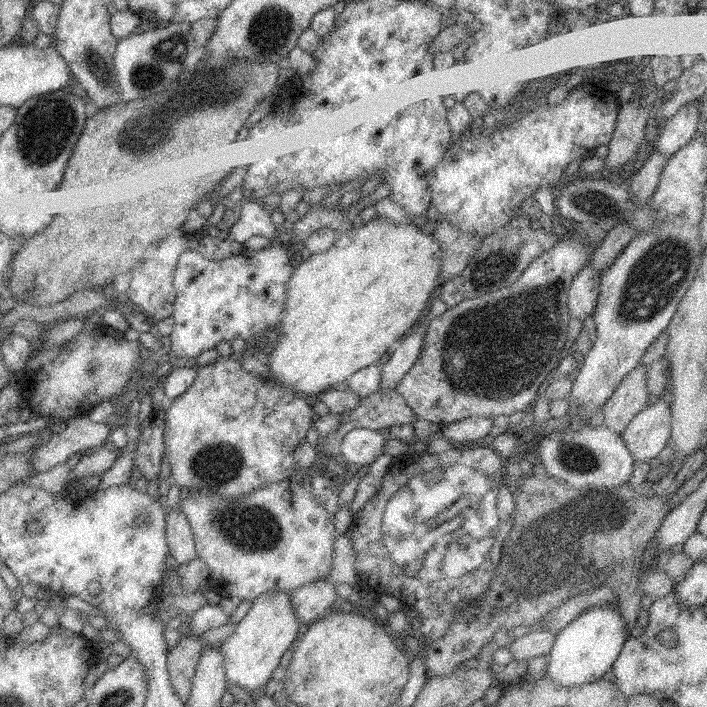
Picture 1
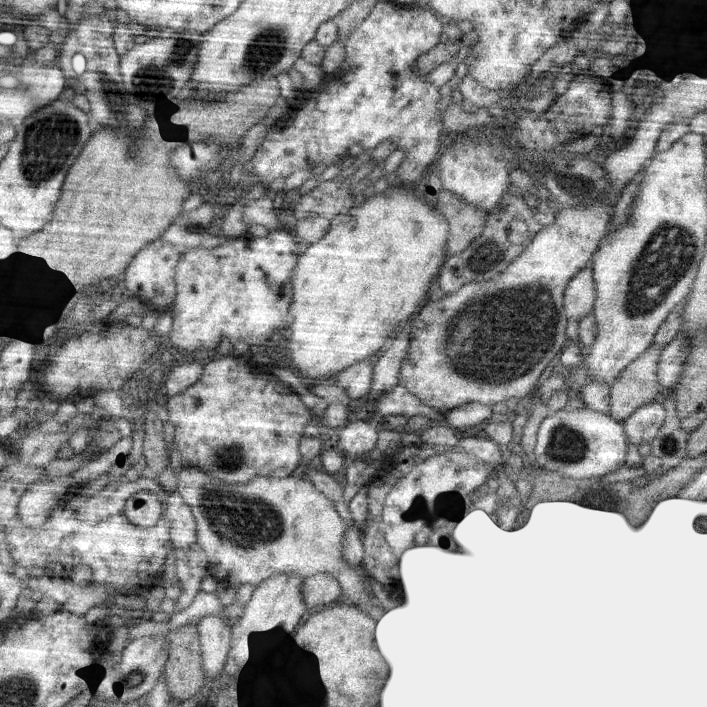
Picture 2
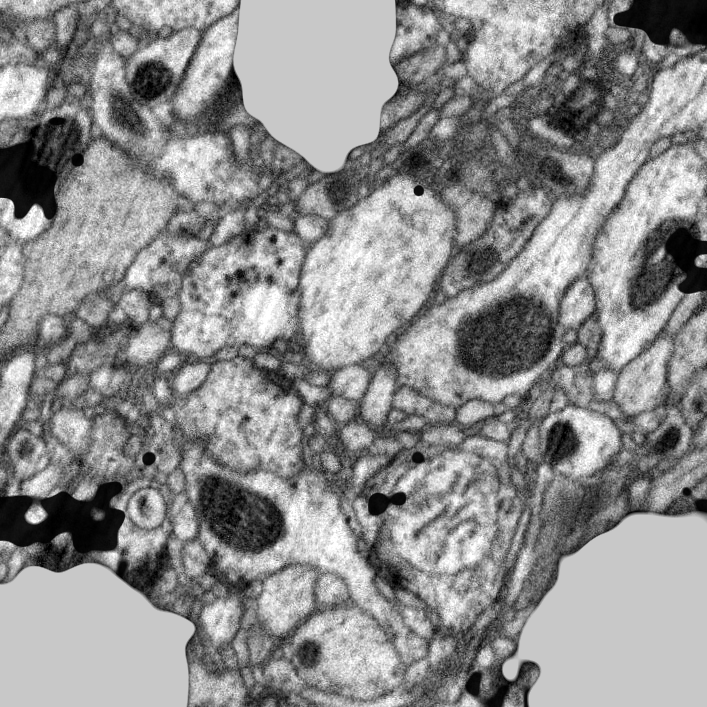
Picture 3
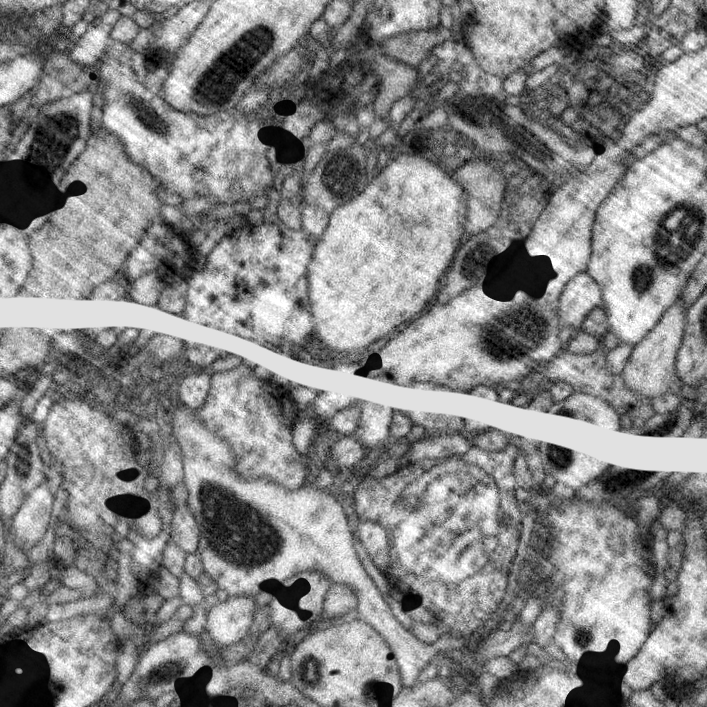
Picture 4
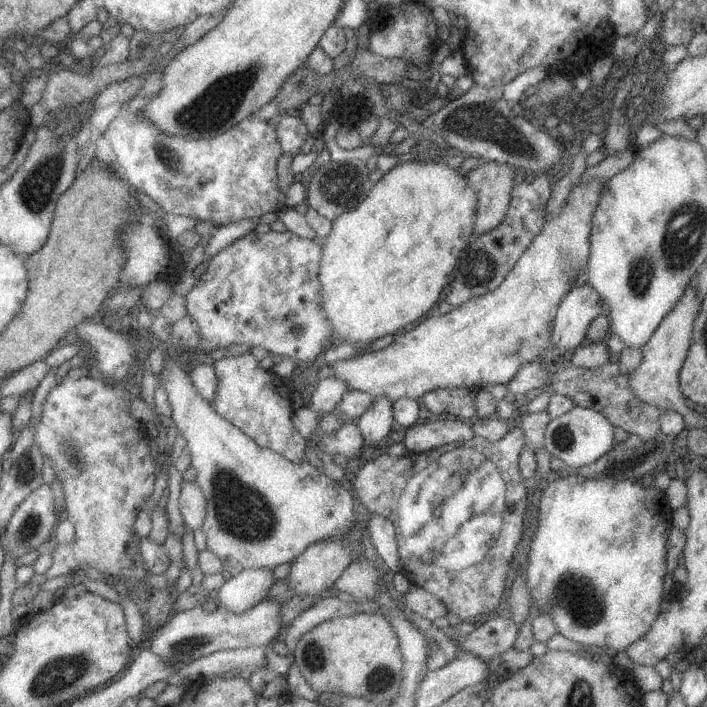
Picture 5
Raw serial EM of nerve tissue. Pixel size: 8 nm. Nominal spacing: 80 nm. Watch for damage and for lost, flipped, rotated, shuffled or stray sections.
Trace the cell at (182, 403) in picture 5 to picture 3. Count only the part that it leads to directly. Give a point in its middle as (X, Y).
(252, 523)

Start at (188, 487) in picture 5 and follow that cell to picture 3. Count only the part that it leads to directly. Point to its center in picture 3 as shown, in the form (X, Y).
(184, 517)

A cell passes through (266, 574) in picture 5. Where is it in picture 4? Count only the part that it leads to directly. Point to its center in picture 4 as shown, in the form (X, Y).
(230, 621)

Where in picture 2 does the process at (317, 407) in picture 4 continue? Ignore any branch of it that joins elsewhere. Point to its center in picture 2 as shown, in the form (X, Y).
(357, 380)

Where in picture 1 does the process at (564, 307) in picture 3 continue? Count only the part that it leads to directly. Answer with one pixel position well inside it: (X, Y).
(583, 296)

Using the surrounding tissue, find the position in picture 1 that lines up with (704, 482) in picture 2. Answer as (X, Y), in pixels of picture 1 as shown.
(706, 492)

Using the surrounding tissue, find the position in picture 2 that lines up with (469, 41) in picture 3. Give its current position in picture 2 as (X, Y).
(469, 41)

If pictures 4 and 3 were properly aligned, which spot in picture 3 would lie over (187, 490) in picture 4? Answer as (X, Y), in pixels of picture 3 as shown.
(189, 475)

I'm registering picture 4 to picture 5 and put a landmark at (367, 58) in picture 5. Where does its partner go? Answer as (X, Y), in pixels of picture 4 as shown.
(371, 33)

